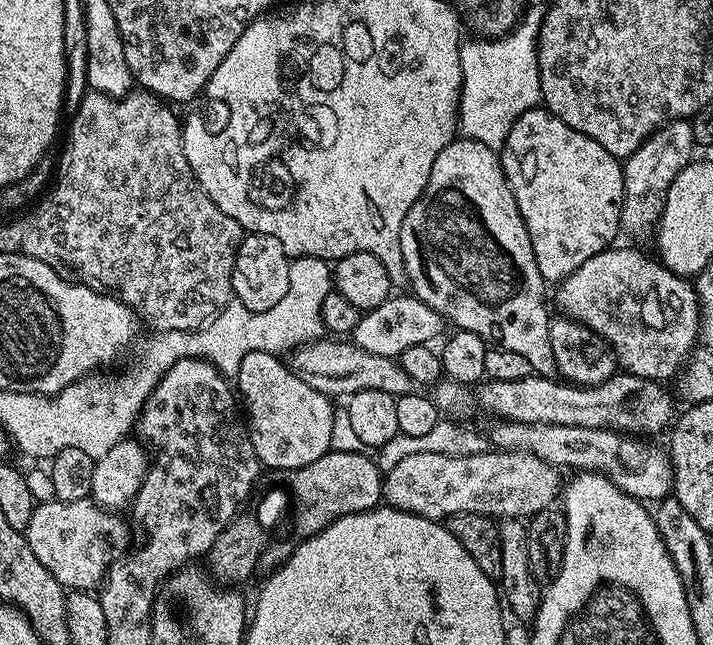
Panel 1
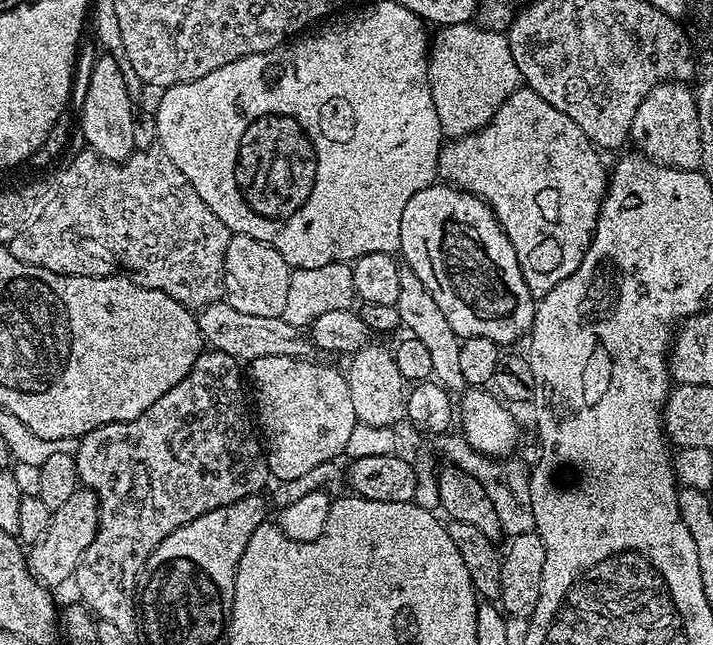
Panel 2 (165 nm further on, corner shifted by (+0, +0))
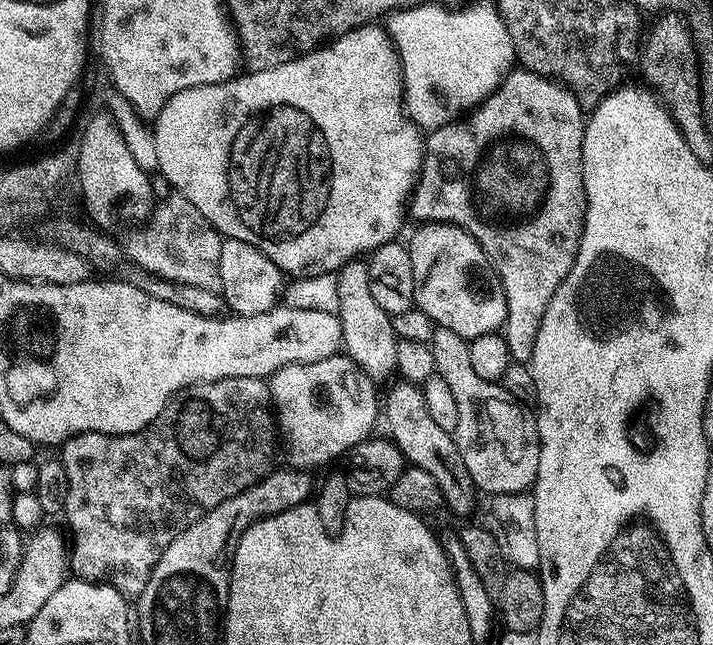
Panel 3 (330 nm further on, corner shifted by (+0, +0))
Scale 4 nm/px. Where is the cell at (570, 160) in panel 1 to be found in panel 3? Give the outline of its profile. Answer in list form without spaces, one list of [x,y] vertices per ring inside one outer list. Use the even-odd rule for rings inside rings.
[[[516,66],[505,75],[503,82],[496,87],[492,94],[477,104],[471,112],[461,119],[452,121],[451,124],[431,129],[426,136],[424,160],[427,162],[428,168],[420,168],[418,177],[424,184],[424,188],[414,189],[410,197],[410,212],[412,208],[413,214],[420,216],[425,208],[423,219],[428,222],[440,222],[448,217],[456,227],[463,228],[469,236],[472,236],[480,248],[488,248],[488,253],[484,257],[487,260],[496,260],[492,271],[503,284],[506,294],[508,319],[503,338],[508,344],[513,361],[517,364],[528,364],[531,361],[534,354],[534,338],[538,338],[538,326],[542,326],[542,314],[546,314],[546,306],[550,306],[550,298],[554,298],[558,286],[562,286],[566,274],[570,274],[570,270],[574,266],[574,258],[578,254],[580,239],[584,233],[584,215],[588,205],[584,193],[584,179],[582,178],[582,142],[584,141],[585,123],[585,109],[581,108],[571,88],[542,72],[534,72],[530,68]]]

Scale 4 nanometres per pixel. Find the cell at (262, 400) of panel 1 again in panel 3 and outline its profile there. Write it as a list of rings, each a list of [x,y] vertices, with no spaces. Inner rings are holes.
[[[347,354],[322,358],[322,362],[288,364],[272,374],[270,387],[282,448],[288,451],[287,463],[293,468],[316,470],[319,464],[328,464],[343,452],[351,453],[355,444],[373,435],[376,420],[378,424],[377,385]]]

